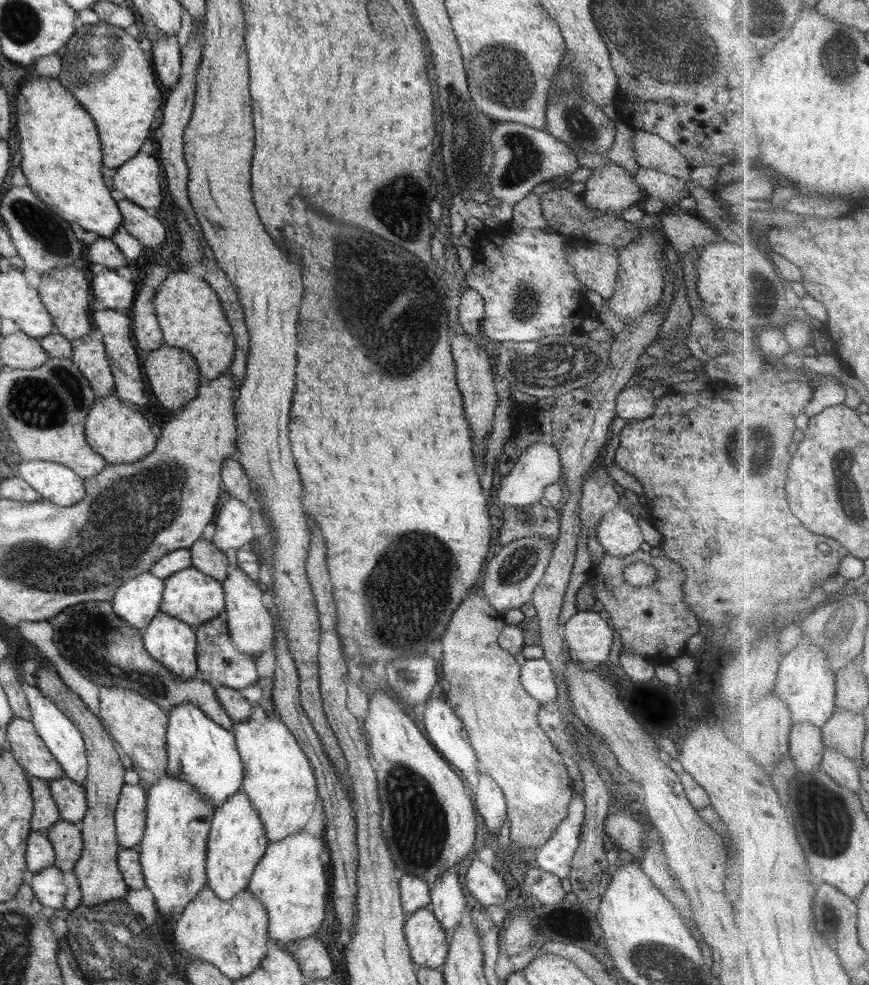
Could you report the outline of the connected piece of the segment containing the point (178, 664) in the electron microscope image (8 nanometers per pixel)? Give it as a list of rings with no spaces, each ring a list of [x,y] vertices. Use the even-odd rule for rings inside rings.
[[[160,611],[142,629],[142,640],[148,654],[176,677],[190,679],[197,674],[193,626]]]

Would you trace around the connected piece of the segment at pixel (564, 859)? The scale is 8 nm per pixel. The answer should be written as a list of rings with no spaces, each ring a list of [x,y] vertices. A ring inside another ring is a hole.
[[[575,793],[568,810],[568,816],[556,832],[538,848],[534,859],[538,868],[561,879],[569,878],[571,862],[580,844],[581,829],[585,820],[583,793]]]

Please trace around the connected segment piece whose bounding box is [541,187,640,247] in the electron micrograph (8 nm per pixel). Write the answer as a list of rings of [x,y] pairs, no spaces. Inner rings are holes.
[[[553,188],[541,196],[541,212],[548,222],[549,230],[564,235],[566,238],[592,240],[614,247],[626,246],[635,242],[640,235],[637,224],[626,222],[619,216],[591,211],[581,195],[576,195],[570,188]]]

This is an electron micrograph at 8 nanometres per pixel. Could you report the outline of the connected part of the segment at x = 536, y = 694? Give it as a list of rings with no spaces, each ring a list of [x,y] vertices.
[[[545,657],[527,659],[521,666],[521,684],[541,705],[550,705],[557,700],[557,685],[550,662]]]

